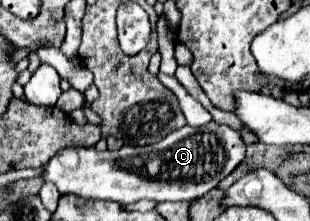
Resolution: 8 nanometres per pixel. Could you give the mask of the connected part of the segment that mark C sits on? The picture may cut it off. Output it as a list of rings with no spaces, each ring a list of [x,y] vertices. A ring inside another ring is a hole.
[[[211,121],[203,127],[185,125],[177,131],[171,131],[159,143],[145,145],[145,147],[125,145],[119,151],[109,151],[105,145],[105,139],[101,139],[93,147],[67,147],[65,151],[59,151],[45,165],[45,175],[41,179],[53,181],[61,195],[75,193],[85,199],[107,199],[107,201],[117,201],[117,203],[135,203],[139,199],[153,199],[157,203],[191,201],[191,199],[199,199],[201,195],[217,187],[217,183],[225,179],[243,159],[245,159],[245,143],[241,139],[241,133],[227,125],[219,125]]]

